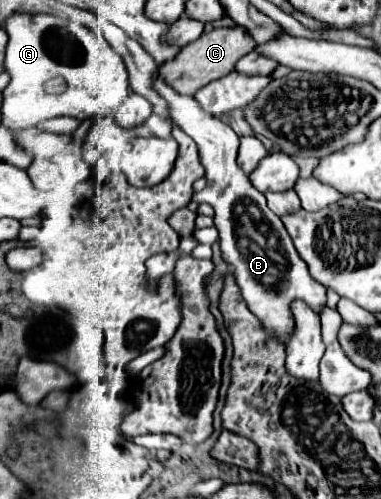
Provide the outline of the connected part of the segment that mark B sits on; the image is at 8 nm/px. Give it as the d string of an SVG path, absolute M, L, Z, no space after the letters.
M154 75L154 89L166 101L172 121L198 145L200 161L212 185L204 191L194 193L192 201L207 203L216 209L216 229L220 231L222 257L228 265L234 265L234 275L242 297L248 303L248 309L260 319L260 323L272 337L286 339L292 333L294 323L290 301L304 299L318 313L326 303L326 289L310 277L308 267L294 249L280 217L268 209L266 197L252 187L248 175L238 167L238 135L218 117L204 113L194 97L180 95L158 75Z

